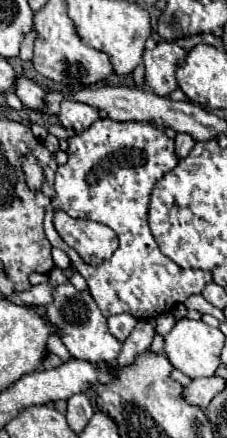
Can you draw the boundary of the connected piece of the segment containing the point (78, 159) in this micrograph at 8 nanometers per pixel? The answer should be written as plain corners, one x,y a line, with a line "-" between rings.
99,118
91,128
67,138
69,150
67,150
67,164
59,166
55,174
55,198
51,200
51,208
67,212
71,218
83,218
83,220
93,220
107,224
113,228
113,232
119,238
119,248
113,252
109,262
103,262
99,266
89,266
85,264
79,254
69,248
61,236
57,234
55,228
45,228
45,234
51,242
51,246
61,248
67,252
67,256
75,262
77,270
89,284
89,292
95,298
97,306
101,308
103,316
113,316
113,314
131,314
137,320
139,318
157,318
159,314
165,314
171,310
171,304
185,302
191,294
199,294
207,282
211,282
211,274
203,270
193,270
193,268
181,268
173,260
169,260
157,246
149,222
147,222
147,212
149,212
149,198
153,184
165,176
165,172
171,172
179,158
175,156
175,142
165,136
165,132
153,124
141,124
141,122
115,122
111,118

